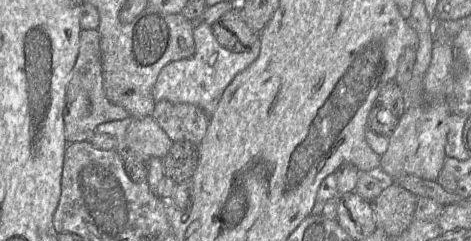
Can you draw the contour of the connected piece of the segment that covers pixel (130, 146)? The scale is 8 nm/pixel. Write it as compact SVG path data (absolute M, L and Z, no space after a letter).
M153 116L132 118L126 130L125 148L143 161L152 157L163 158L172 145L172 140Z

